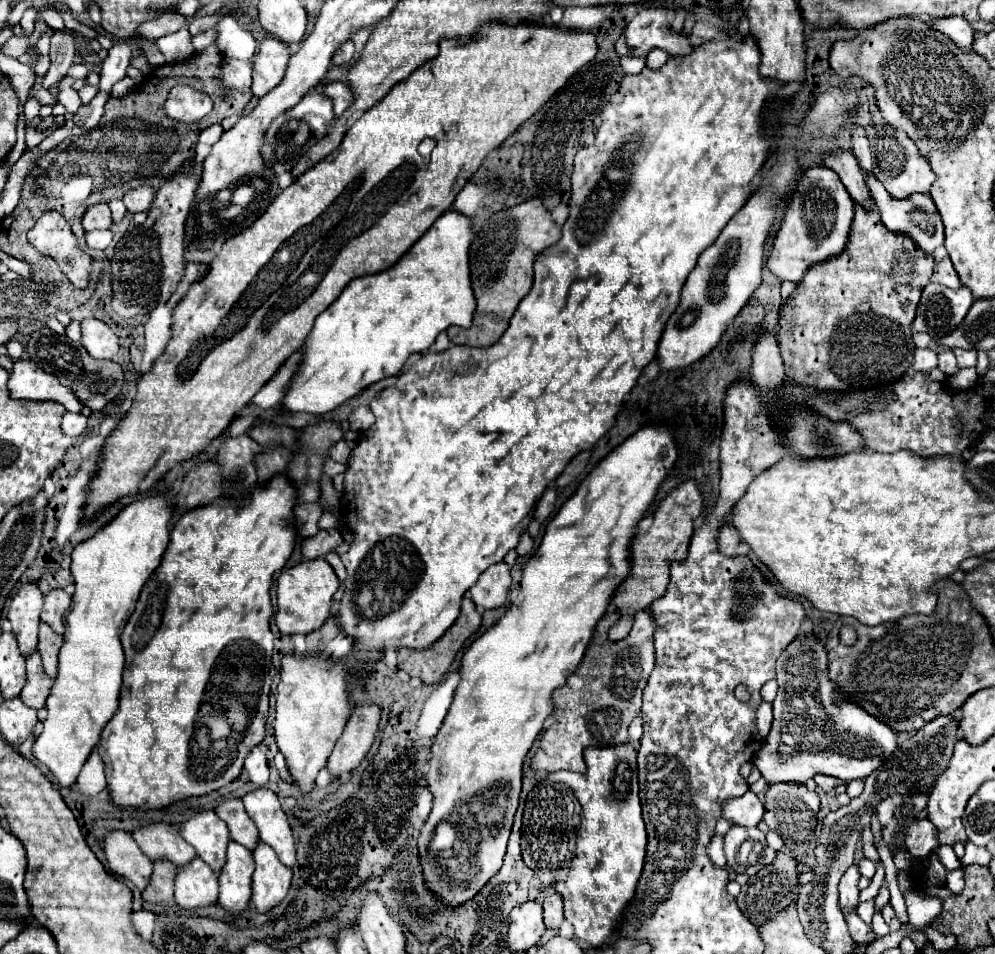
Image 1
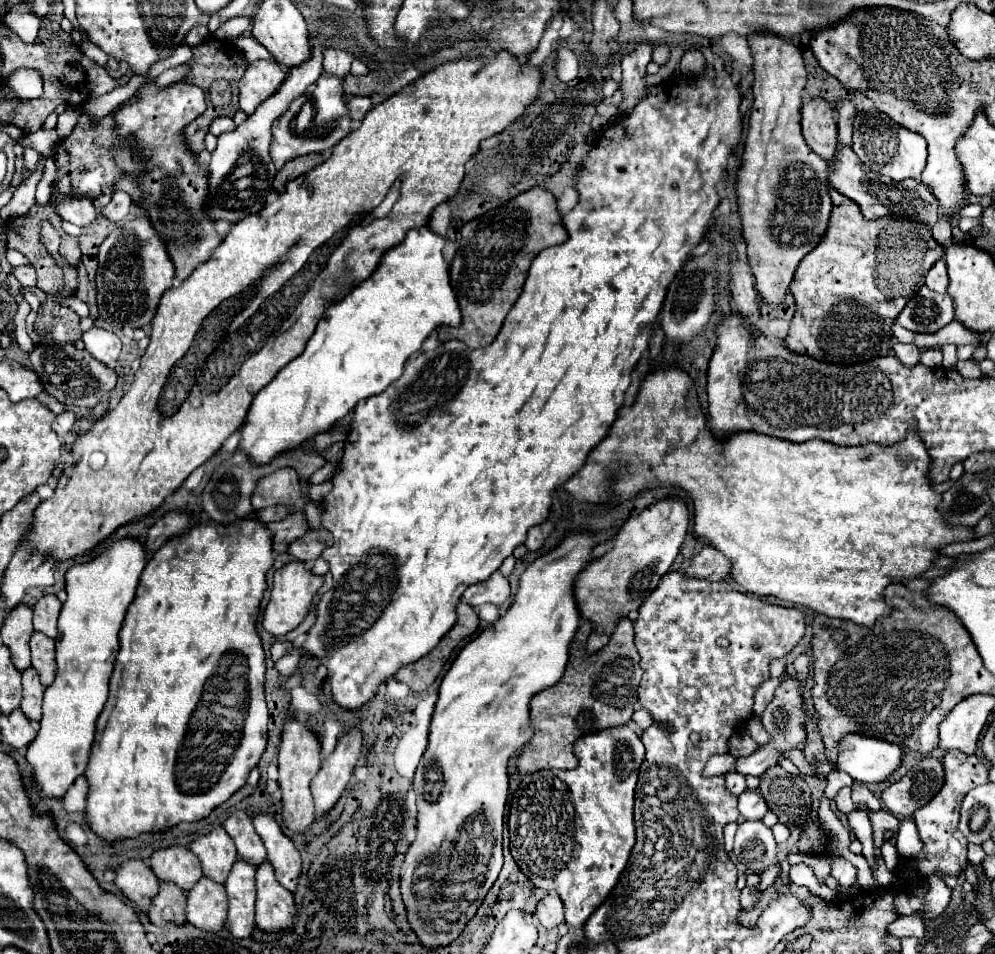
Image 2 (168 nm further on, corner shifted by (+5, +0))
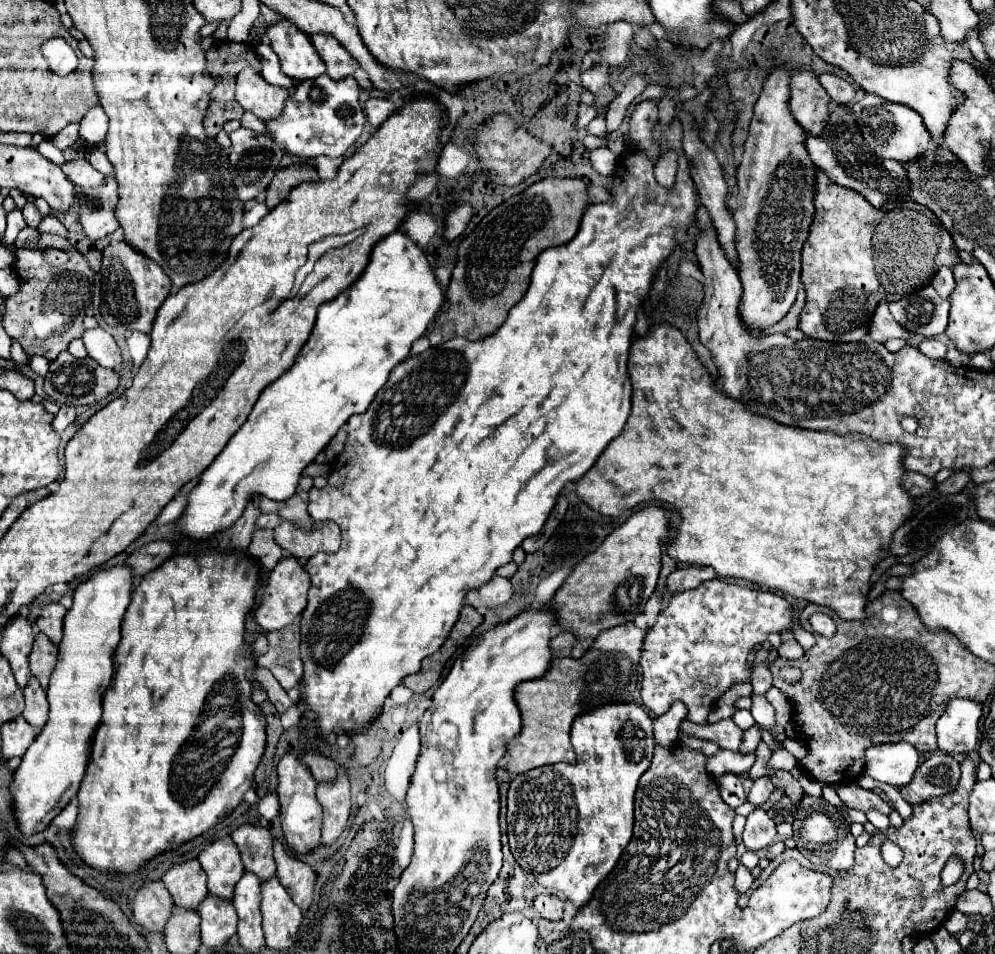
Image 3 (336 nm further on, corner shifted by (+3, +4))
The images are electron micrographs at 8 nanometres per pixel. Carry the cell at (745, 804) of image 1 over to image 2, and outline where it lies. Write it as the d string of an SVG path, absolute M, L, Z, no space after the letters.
M747 790L739 796L739 812L745 820L761 820L767 814L767 804L759 792Z

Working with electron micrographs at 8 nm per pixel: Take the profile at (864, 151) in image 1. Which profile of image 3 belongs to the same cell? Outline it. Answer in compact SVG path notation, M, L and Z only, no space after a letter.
M829 72L819 74L819 82L831 96L833 104L851 104L853 96L855 96L855 88L849 82L845 82L843 78L829 74Z

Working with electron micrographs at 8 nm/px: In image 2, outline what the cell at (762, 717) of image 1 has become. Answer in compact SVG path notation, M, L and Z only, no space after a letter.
M769 678L769 680L765 680L765 682L757 688L757 692L755 692L755 706L753 706L753 710L755 710L757 716L761 716L763 710L767 708L767 704L771 702L773 690L775 690L777 684L779 684L777 678Z

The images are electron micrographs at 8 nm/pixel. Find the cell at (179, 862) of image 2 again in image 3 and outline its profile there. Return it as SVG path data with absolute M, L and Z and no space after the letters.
M197 860L173 866L163 876L163 884L173 896L173 902L185 910L197 910L207 898L207 876Z

